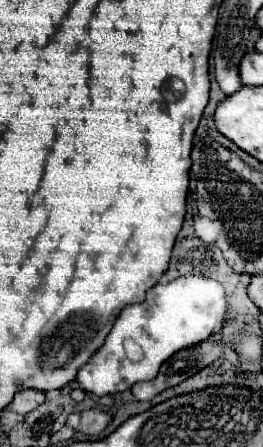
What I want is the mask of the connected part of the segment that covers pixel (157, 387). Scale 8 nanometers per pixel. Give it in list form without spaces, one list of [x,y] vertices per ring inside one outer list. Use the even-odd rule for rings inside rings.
[[[155,378],[155,380],[151,380],[151,382],[137,382],[137,384],[131,388],[131,392],[133,392],[133,396],[135,396],[137,400],[151,400],[155,394],[163,392],[167,386],[169,386],[169,384],[167,384],[163,378]]]

